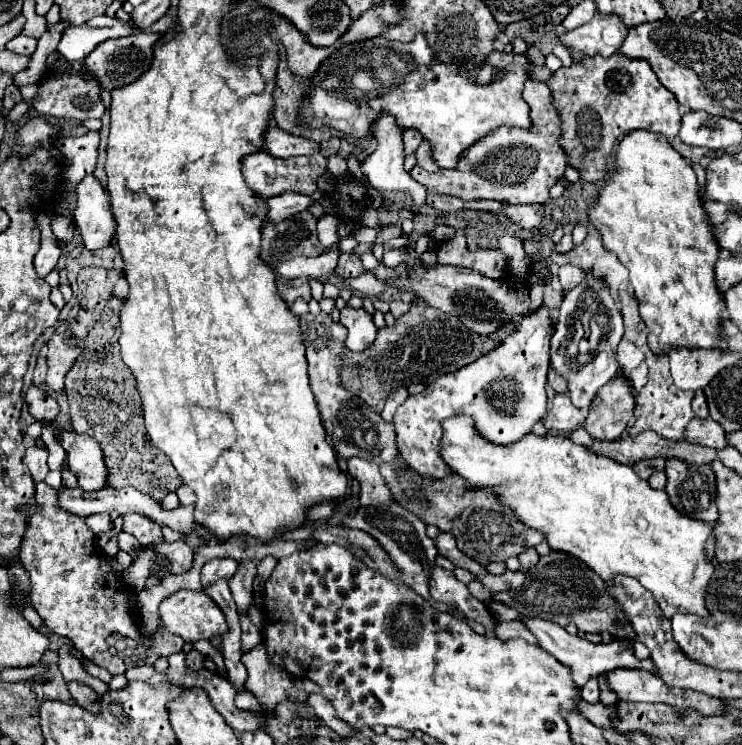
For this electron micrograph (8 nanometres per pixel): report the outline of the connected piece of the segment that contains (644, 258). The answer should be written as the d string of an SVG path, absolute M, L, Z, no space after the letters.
M636 129L636 131L630 131L628 135L624 135L624 139L620 141L618 151L616 151L616 173L608 181L608 185L602 187L596 201L588 207L588 217L590 217L590 223L602 235L604 247L608 251L612 251L630 273L630 287L636 293L636 299L640 305L640 317L644 319L644 323L648 327L648 347L654 353L664 353L666 349L674 349L674 347L688 347L688 349L714 349L714 347L718 347L718 349L724 349L726 341L720 337L720 315L726 307L724 307L724 299L722 299L722 295L716 287L716 279L714 279L714 263L720 257L720 247L718 247L716 239L712 239L712 227L708 225L708 217L704 215L704 207L700 201L700 189L696 183L696 173L692 171L690 163L680 153L672 151L672 147L664 135L656 135L656 133L644 131L644 129Z

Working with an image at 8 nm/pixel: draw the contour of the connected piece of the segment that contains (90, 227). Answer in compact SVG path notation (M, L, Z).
M86 175L76 187L74 223L82 235L86 249L94 251L112 243L116 223L110 213L108 193L94 175Z

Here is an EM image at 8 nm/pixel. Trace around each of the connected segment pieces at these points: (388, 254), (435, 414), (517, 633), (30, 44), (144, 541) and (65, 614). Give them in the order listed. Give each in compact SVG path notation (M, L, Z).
M410 245L406 249L392 249L392 251L384 251L384 259L382 263L386 267L396 267L400 263L406 263L410 257Z
M540 307L536 313L526 315L516 331L508 335L494 351L488 355L480 357L478 361L462 367L456 373L448 373L434 383L430 383L422 393L410 395L400 409L394 415L394 427L396 427L396 441L402 459L406 465L420 475L426 475L440 479L452 473L450 467L442 461L440 457L440 439L442 439L442 429L440 423L452 415L468 415L474 417L476 429L480 431L482 437L486 437L492 443L514 443L528 435L532 431L532 425L542 421L546 417L548 409L548 397L546 397L546 373L548 373L548 363L550 363L550 337L552 337L552 327L548 323L548 311L546 307Z
M506 621L506 623L496 623L496 631L494 631L494 635L496 635L496 637L500 637L500 639L522 637L522 639L526 639L528 643L536 643L536 637L534 637L530 631L526 631L524 623L520 623L520 621Z
M18 35L6 45L6 49L12 53L18 53L18 55L32 55L36 51L36 39L26 37L26 35Z
M138 513L126 514L123 519L123 531L133 535L136 539L140 539L140 545L158 547L160 543L164 543L164 535L162 535L160 525L152 523L150 519L146 519Z
M36 483L36 503L40 505L40 515L32 515L20 549L20 563L30 575L30 601L50 633L70 639L84 659L108 669L112 675L122 675L126 671L124 661L108 653L106 637L112 633L140 641L158 657L178 653L182 649L180 635L170 633L164 625L160 625L152 635L144 631L138 623L138 613L132 613L134 607L126 593L126 583L118 579L114 571L104 573L100 569L102 557L96 547L96 535L86 527L84 519L60 507L58 493L58 489L52 489L46 483Z

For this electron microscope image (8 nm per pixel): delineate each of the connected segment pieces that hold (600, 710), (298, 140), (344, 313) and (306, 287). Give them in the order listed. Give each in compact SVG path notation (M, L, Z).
M582 701L578 703L578 711L598 727L614 727L614 723L618 721L616 707L604 707L602 703L588 705L586 701Z
M270 127L266 131L266 151L272 157L280 157L280 159L288 159L294 155L312 155L320 151L320 145L304 139L304 137L294 137L278 127Z
M344 307L340 311L340 323L346 327L346 347L350 351L364 351L374 339L376 339L376 325L372 317L364 309L352 309Z
M280 279L278 281L278 293L282 295L282 299L290 305L294 299L304 299L310 301L310 283L308 279Z

